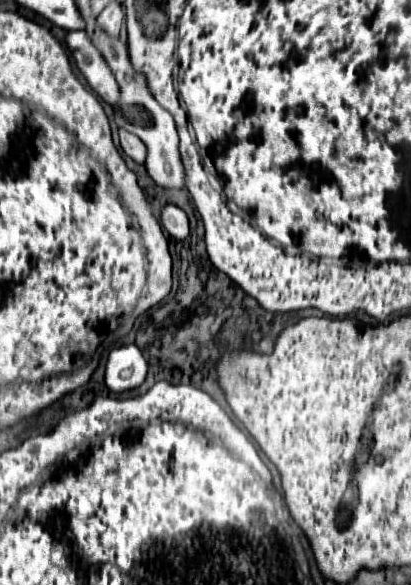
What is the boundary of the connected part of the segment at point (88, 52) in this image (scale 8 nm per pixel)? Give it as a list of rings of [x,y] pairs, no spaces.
[[[82,30],[68,32],[64,42],[66,42],[70,56],[76,62],[76,68],[80,70],[80,74],[84,76],[88,86],[106,104],[114,106],[120,96],[118,88],[116,88],[116,80],[114,80],[108,64],[104,64],[104,58],[100,56],[100,52],[96,52],[96,48],[92,48],[92,42],[88,40],[86,32],[82,32]]]

